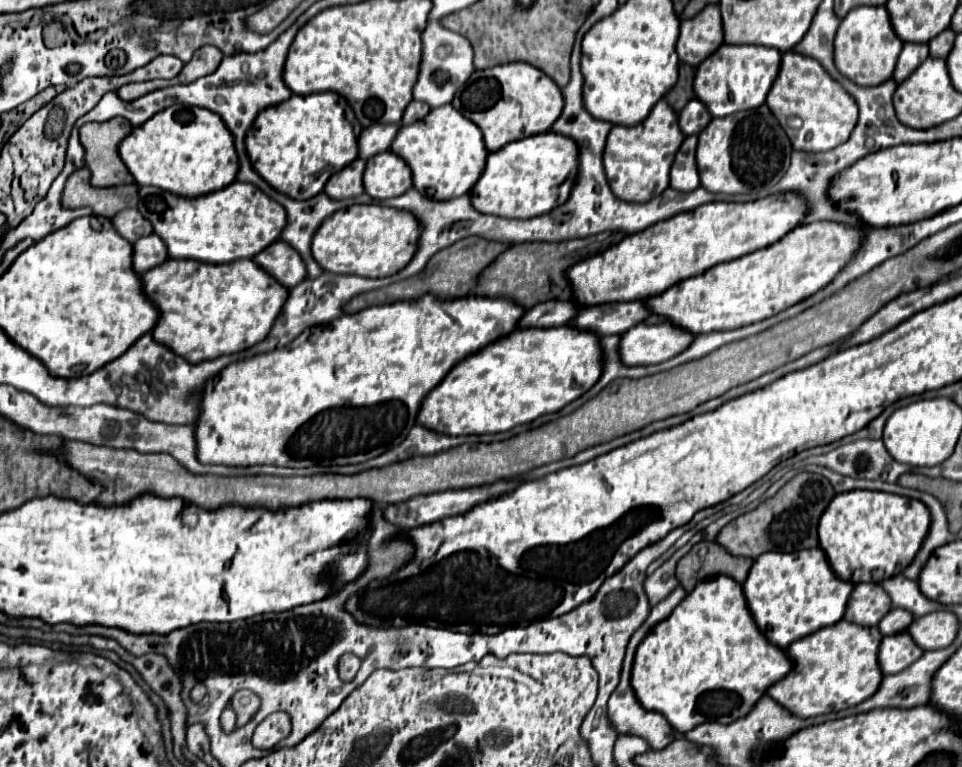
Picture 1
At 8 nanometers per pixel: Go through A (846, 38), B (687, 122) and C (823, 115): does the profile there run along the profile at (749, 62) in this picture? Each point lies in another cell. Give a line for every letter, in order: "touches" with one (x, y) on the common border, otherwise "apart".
A: apart
B: touches (704, 106)
C: touches (774, 80)

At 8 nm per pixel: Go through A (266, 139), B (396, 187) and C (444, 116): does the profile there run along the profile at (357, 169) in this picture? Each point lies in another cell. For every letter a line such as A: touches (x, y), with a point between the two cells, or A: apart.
A: touches (336, 172)
B: touches (362, 176)
C: apart

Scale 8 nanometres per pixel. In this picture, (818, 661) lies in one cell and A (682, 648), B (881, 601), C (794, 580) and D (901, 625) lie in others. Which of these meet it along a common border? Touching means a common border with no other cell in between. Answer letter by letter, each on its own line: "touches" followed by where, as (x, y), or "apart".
A: touches (785, 675)
B: touches (858, 624)
C: touches (814, 632)
D: touches (879, 630)

